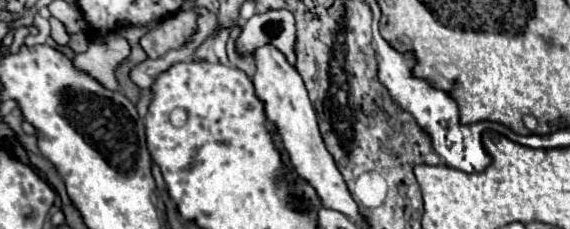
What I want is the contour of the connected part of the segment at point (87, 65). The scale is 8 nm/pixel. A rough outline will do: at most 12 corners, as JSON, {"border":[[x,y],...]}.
{"border":[[117,32],[93,38],[73,58],[101,86],[117,90],[115,68],[129,56]]}

